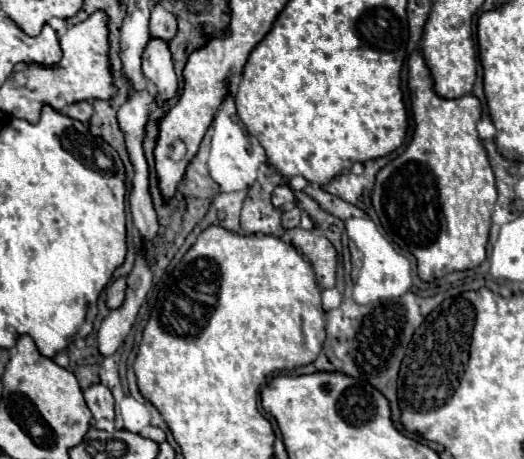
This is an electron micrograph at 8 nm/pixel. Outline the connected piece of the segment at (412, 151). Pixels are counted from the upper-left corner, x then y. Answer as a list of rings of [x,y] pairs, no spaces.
[[[420,53],[408,59],[408,89],[412,99],[414,133],[406,151],[376,173],[372,191],[372,207],[388,237],[418,261],[418,277],[422,281],[440,279],[452,271],[476,269],[486,259],[486,243],[490,217],[496,203],[494,173],[490,169],[486,149],[478,139],[476,123],[480,119],[480,101],[474,95],[460,99],[442,99],[432,89],[430,71]]]

